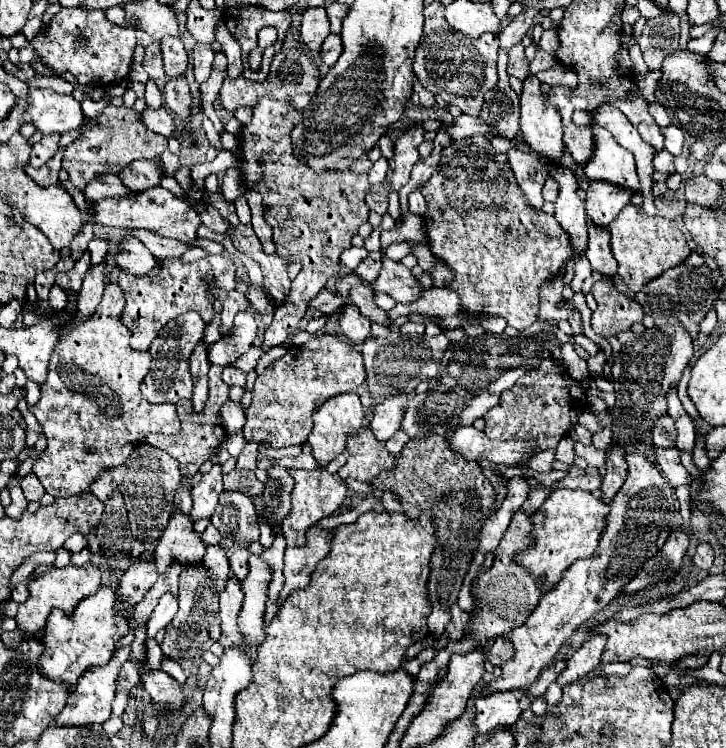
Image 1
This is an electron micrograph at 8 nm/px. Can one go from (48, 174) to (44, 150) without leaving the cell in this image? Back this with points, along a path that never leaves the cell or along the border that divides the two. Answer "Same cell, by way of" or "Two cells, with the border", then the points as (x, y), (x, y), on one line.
Two cells, with the border (30, 163), (34, 168), (41, 168), (44, 164), (46, 164), (46, 162), (49, 162), (54, 157), (54, 154), (59, 150), (59, 148)

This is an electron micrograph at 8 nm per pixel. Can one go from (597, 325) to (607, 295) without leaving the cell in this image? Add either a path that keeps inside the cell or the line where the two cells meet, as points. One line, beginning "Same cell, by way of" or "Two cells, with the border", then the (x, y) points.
Same cell, by way of (609, 311)

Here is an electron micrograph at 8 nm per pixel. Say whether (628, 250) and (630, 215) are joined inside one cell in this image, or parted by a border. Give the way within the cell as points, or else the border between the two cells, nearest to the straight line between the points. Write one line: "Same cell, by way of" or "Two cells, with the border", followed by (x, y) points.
Same cell, by way of (636, 233)

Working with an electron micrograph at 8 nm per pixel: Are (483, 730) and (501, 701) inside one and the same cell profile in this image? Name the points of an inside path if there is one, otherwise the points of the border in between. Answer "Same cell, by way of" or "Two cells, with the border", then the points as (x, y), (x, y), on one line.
Same cell, by way of (486, 726)

